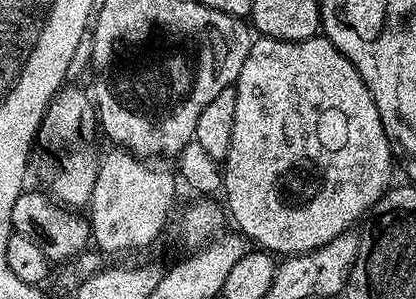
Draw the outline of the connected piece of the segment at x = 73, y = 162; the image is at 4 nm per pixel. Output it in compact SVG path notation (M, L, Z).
M69 86L59 90L50 102L37 141L54 150L67 150L67 154L58 162L58 171L50 178L48 190L54 201L71 208L86 208L89 207L92 188L98 175L99 159L94 158L94 150L88 140L93 130L96 130L96 107L87 91L85 94Z

